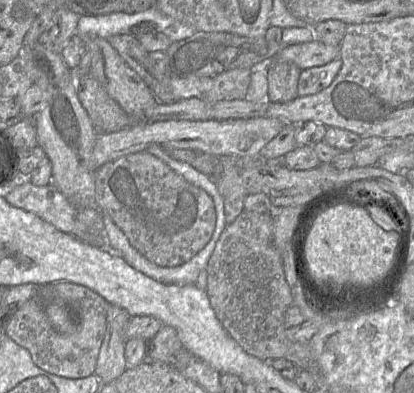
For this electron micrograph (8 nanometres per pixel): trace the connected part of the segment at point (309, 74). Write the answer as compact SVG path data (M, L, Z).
M338 57L326 65L302 70L298 81L298 97L314 95L329 87L342 64Z

